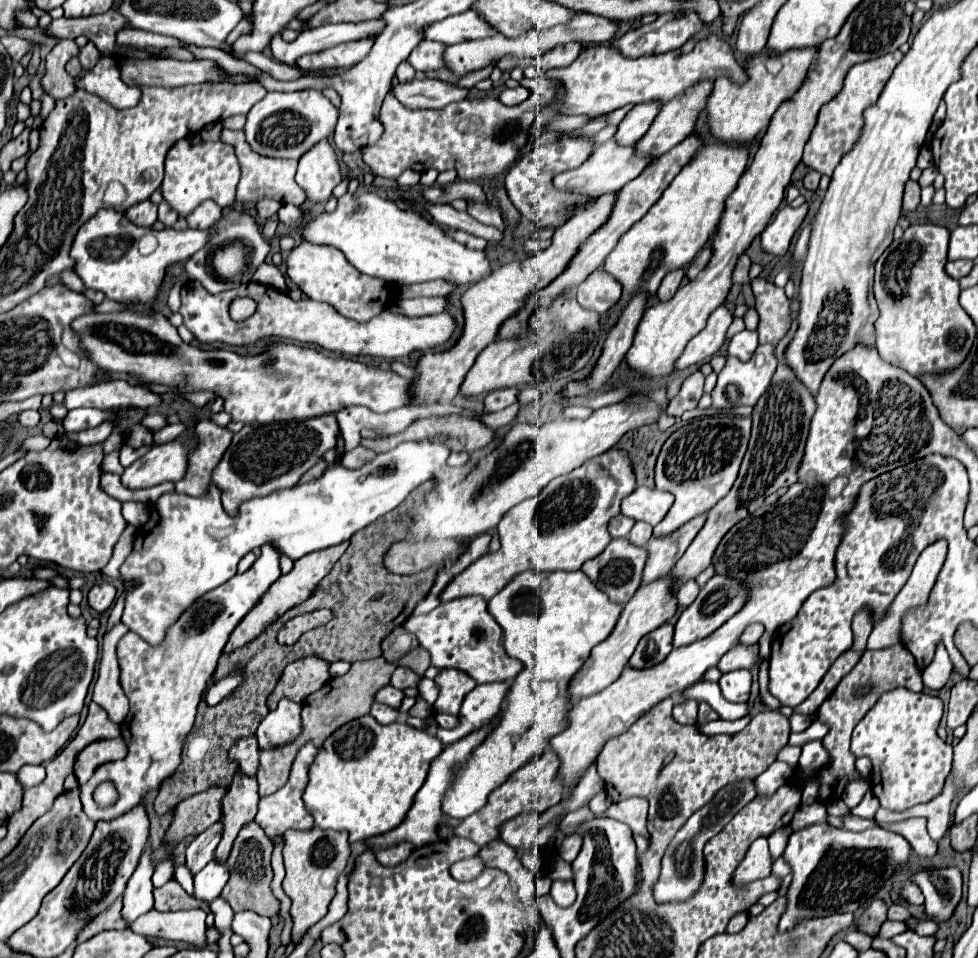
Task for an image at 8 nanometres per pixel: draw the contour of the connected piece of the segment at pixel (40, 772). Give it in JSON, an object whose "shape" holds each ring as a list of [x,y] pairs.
{"shape":[[[23,766],[17,772],[17,778],[19,778],[19,784],[23,786],[23,790],[33,788],[45,778],[45,768],[43,766]]]}

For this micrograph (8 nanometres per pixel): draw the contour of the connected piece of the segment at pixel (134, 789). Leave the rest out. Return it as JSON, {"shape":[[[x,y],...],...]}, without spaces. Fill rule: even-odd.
{"shape":[[[263,544],[253,566],[245,574],[237,574],[227,584],[203,594],[171,626],[167,640],[159,648],[149,646],[143,638],[135,636],[135,632],[127,632],[123,636],[123,642],[119,642],[119,666],[121,684],[131,702],[131,710],[121,724],[121,730],[129,752],[119,762],[115,760],[101,764],[93,776],[79,786],[83,810],[91,820],[113,820],[133,810],[151,790],[159,790],[163,780],[167,780],[181,764],[181,750],[187,734],[193,728],[197,704],[217,668],[223,646],[243,616],[253,610],[267,588],[281,576],[279,560],[279,550]],[[103,780],[115,782],[119,792],[117,804],[105,810],[101,810],[93,800],[93,790]]]}

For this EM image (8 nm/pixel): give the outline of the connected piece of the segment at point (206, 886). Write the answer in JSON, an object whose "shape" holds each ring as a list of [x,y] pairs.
{"shape":[[[211,860],[197,876],[195,876],[195,890],[193,896],[197,900],[203,900],[207,904],[211,904],[223,890],[223,886],[229,880],[229,872],[227,866],[221,862]]]}

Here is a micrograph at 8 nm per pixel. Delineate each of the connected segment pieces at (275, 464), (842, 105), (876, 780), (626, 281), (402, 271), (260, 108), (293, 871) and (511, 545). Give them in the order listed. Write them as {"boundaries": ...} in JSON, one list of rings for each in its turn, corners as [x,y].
{"boundaries":[[[[323,414],[303,422],[279,422],[263,426],[245,426],[233,436],[223,460],[213,472],[213,482],[221,490],[223,508],[237,516],[239,506],[251,498],[269,496],[277,490],[293,488],[299,478],[315,466],[323,454],[335,448],[339,426],[333,414]]],[[[895,50],[895,52],[889,52],[875,60],[853,64],[853,68],[849,68],[849,72],[843,80],[841,92],[819,110],[817,124],[815,124],[811,138],[807,140],[805,152],[803,152],[803,162],[807,166],[811,166],[813,170],[817,170],[821,174],[831,176],[831,172],[839,164],[843,152],[847,152],[847,148],[851,148],[851,144],[855,144],[855,140],[859,138],[859,128],[863,126],[865,108],[875,104],[875,100],[879,98],[883,86],[891,78],[891,74],[893,74],[895,66],[901,62],[901,58],[903,58],[903,52]]],[[[893,688],[883,692],[875,706],[855,726],[851,752],[857,758],[871,758],[871,790],[883,808],[903,812],[939,794],[939,788],[951,770],[953,756],[953,746],[949,746],[937,734],[941,716],[943,702],[939,696],[909,692],[907,688]]],[[[703,148],[687,166],[683,166],[683,170],[667,186],[663,196],[649,208],[649,212],[623,234],[617,246],[609,252],[603,266],[605,272],[609,272],[623,286],[621,300],[609,310],[605,322],[607,330],[615,326],[617,318],[635,294],[645,292],[649,300],[655,298],[663,276],[675,268],[689,264],[707,244],[725,210],[727,196],[735,190],[737,180],[747,166],[747,156],[749,152],[745,148]]],[[[349,192],[339,198],[335,212],[317,214],[303,230],[303,238],[313,244],[329,244],[339,248],[359,272],[375,278],[409,278],[385,280],[389,284],[417,284],[429,280],[447,280],[455,288],[475,284],[493,272],[493,264],[485,250],[471,250],[465,244],[453,240],[439,224],[413,210],[401,210],[391,200],[385,200],[373,192],[365,192],[359,198]]],[[[319,90],[267,92],[247,114],[245,134],[255,152],[273,158],[299,160],[317,142],[327,140],[337,124],[337,108]]],[[[309,828],[309,830],[287,830],[285,832],[285,880],[283,890],[291,898],[291,918],[293,918],[293,940],[299,938],[327,914],[327,906],[335,896],[335,884],[339,874],[345,870],[351,856],[347,832]]],[[[611,448],[609,452],[603,452],[601,456],[595,456],[593,460],[587,460],[587,464],[581,464],[573,472],[551,480],[547,488],[539,496],[527,498],[515,508],[511,508],[499,522],[499,532],[501,532],[501,548],[497,552],[485,554],[479,560],[475,560],[469,568],[465,568],[461,574],[457,574],[447,588],[441,592],[439,600],[449,602],[461,596],[483,596],[485,600],[491,600],[513,576],[517,576],[523,570],[545,570],[545,572],[555,572],[555,570],[579,570],[585,560],[591,556],[597,556],[599,552],[605,550],[605,546],[611,542],[611,536],[607,532],[607,524],[611,516],[619,514],[621,500],[629,496],[635,490],[635,472],[631,458],[625,450],[621,448]]]]}

